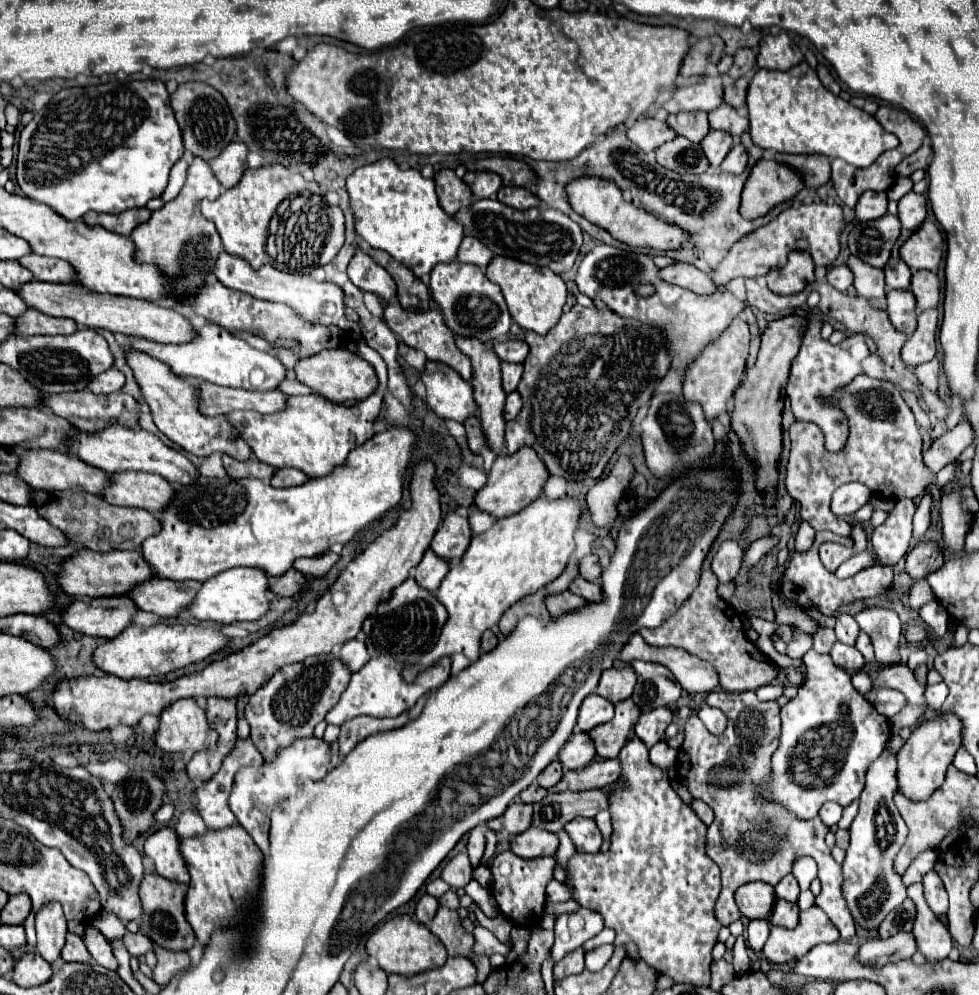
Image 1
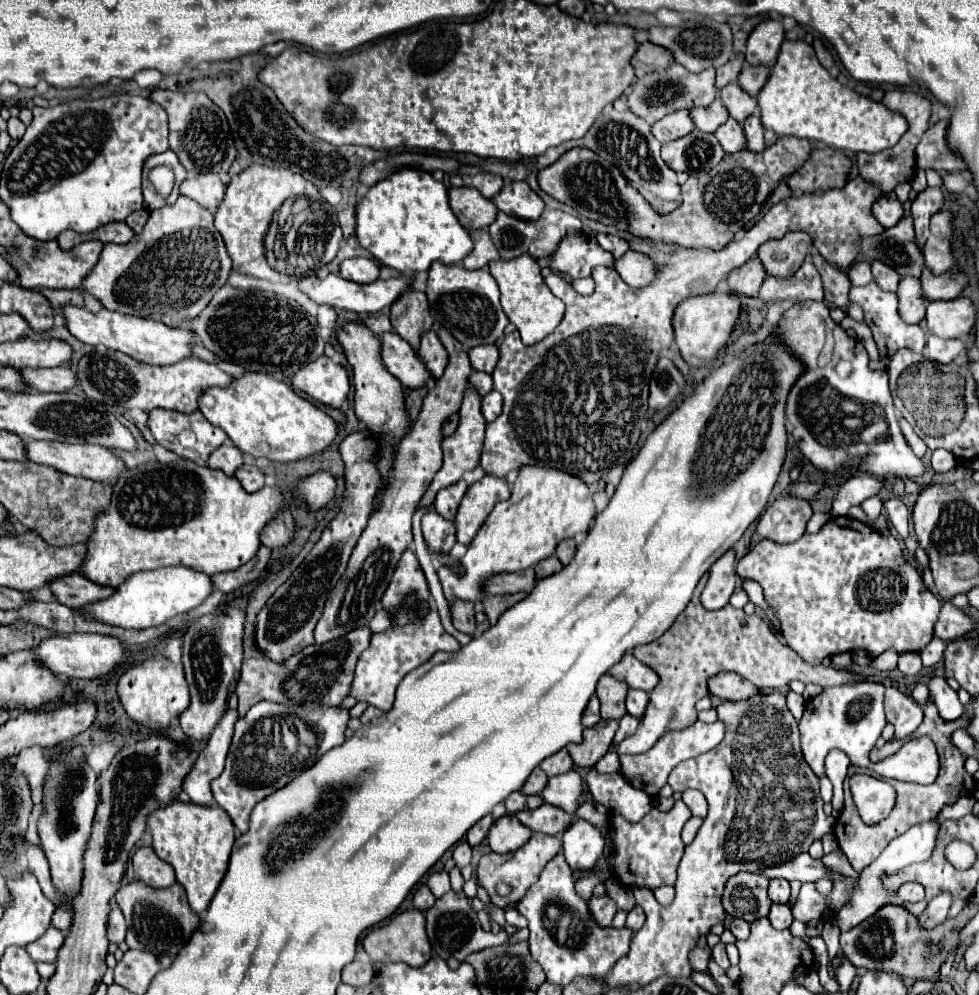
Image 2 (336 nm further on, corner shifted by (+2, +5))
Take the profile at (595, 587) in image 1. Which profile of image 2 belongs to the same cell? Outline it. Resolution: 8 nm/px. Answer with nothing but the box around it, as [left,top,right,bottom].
[535,556,563,580]

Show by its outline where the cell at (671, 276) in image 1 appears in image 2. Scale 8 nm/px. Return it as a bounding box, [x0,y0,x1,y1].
[615,250,657,288]

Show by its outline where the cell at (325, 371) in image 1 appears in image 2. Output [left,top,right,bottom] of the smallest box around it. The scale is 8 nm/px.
[291,356,351,408]

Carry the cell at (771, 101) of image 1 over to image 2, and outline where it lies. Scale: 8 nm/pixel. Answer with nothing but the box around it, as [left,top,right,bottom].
[759,40,907,154]

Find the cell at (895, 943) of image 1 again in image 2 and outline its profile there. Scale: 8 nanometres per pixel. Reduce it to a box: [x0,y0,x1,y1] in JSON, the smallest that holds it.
[917,892,951,930]

